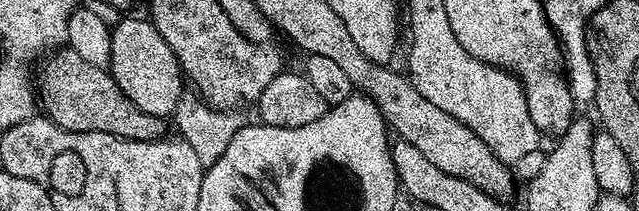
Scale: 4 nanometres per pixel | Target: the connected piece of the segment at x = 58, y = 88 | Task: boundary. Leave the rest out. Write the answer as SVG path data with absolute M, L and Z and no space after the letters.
M67 46L53 51L48 58L40 72L40 80L38 76L38 100L43 115L62 130L114 134L118 138L138 142L159 140L165 135L165 117L138 110L138 106L134 106L134 102L130 102L130 98L118 90L111 71L90 66L90 62L85 62Z

